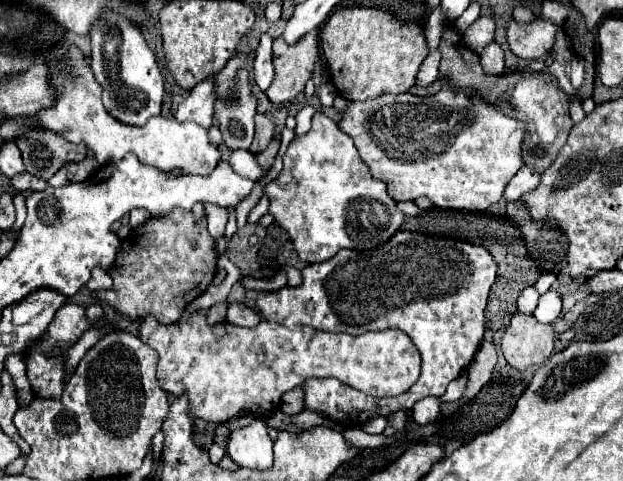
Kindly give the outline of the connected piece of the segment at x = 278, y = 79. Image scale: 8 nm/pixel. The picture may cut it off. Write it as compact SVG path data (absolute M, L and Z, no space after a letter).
M319 29L307 33L297 45L285 45L285 41L273 41L273 65L275 77L265 95L271 103L291 103L303 93L305 83L311 79L319 49L317 49Z

